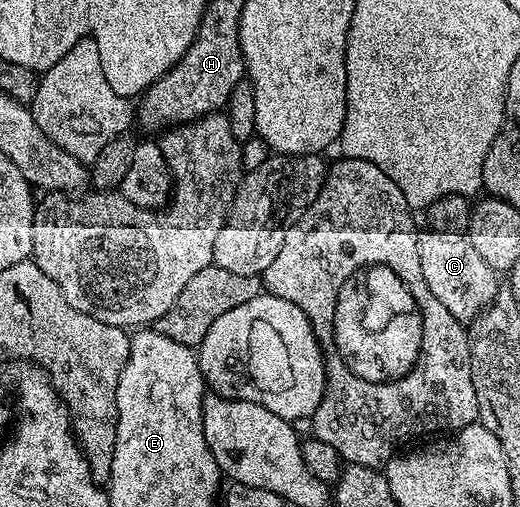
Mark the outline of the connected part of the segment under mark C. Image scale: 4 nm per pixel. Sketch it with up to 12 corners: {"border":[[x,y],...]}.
{"border":[[418,234],[427,289],[463,325],[493,303],[498,272],[464,234]]}

